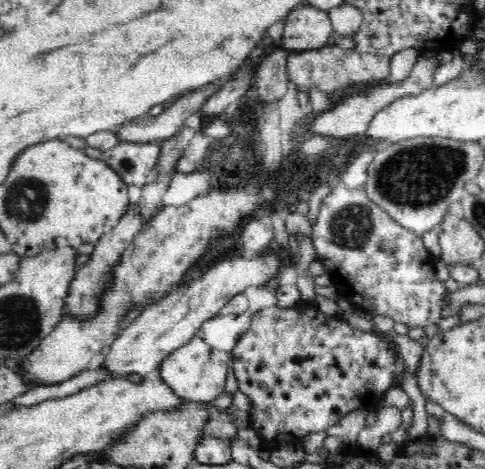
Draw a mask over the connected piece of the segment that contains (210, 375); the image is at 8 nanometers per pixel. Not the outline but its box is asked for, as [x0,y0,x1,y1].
[155,335,232,403]

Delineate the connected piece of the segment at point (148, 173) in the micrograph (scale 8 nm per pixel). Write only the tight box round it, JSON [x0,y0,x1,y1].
[101,141,160,186]

